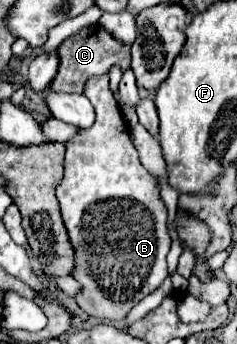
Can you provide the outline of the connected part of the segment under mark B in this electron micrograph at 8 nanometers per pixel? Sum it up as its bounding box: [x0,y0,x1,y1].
[57,77,171,323]

